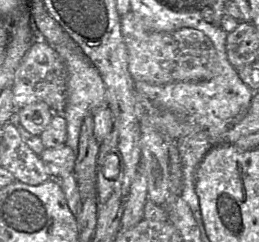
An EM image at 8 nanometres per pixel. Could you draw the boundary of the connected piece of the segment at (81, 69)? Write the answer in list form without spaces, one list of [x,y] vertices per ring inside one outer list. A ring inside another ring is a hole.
[[[73,40],[53,48],[64,61],[68,74],[67,100],[61,113],[67,124],[66,146],[77,152],[82,122],[87,115],[92,115],[96,109],[106,104],[106,89],[97,69]]]

